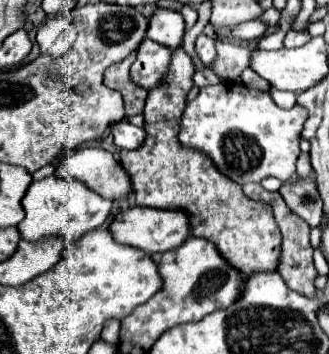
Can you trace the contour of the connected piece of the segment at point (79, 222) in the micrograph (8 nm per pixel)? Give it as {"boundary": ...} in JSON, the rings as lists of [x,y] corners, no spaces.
{"boundary":[[[55,175],[45,177],[41,181],[33,181],[21,205],[25,209],[25,219],[19,223],[17,229],[23,239],[33,241],[33,243],[47,237],[55,237],[55,235],[65,237],[69,243],[77,243],[81,235],[101,227],[113,211],[113,201],[103,199],[101,195],[93,193],[81,181],[61,179]]]}

